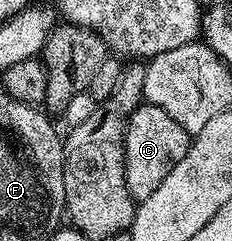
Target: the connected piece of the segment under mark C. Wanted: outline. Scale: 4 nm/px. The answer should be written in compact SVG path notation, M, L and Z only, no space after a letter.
M142 103L133 111L124 134L124 173L134 202L149 199L149 195L157 191L165 175L185 159L185 151L189 151L192 140L192 134L187 133L177 119L161 111L161 107Z

